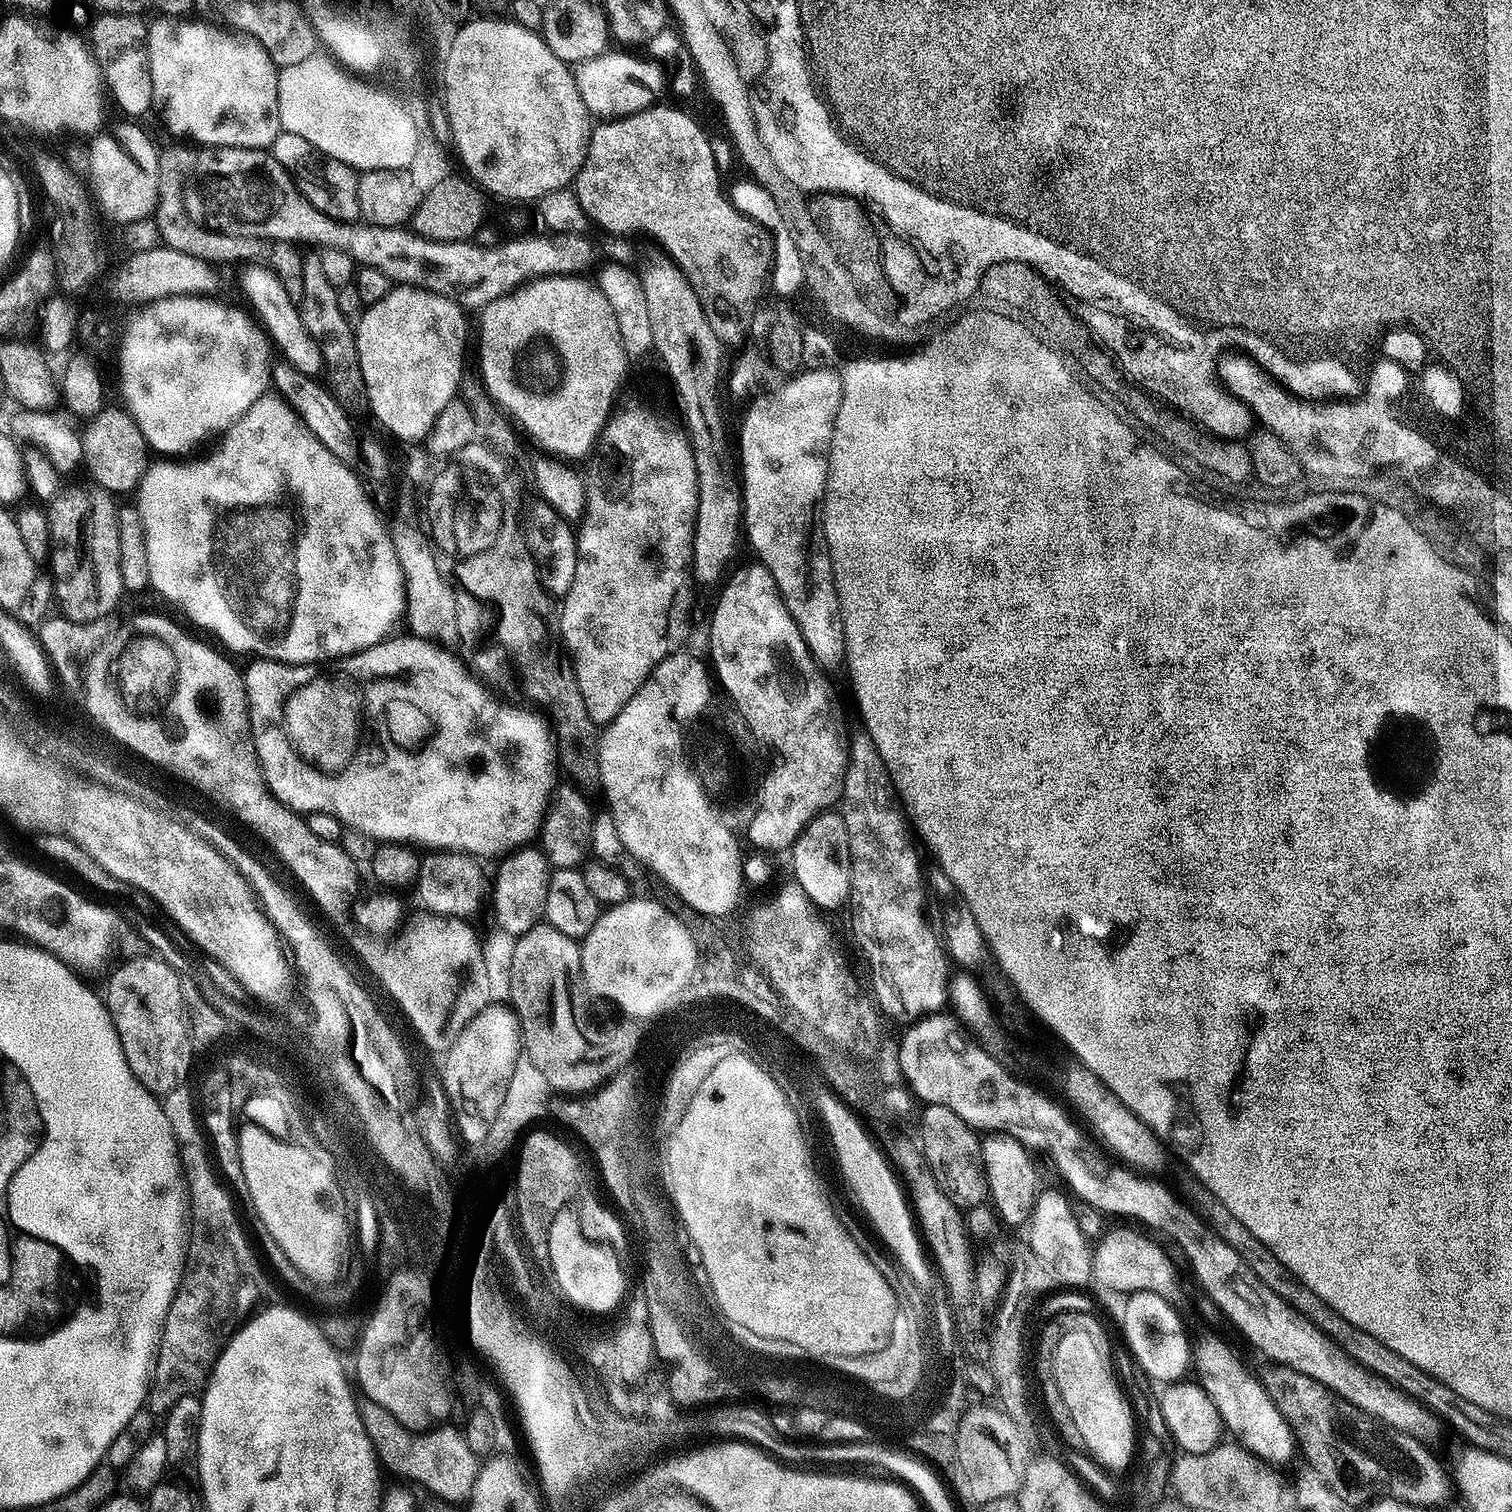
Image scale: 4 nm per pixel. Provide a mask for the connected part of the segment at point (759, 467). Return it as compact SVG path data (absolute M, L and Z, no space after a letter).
M831 367L808 368L793 375L773 392L764 392L752 400L740 424L738 472L743 487L743 535L746 544L756 551L755 559L770 570L776 589L784 600L786 610L794 618L802 638L816 659L819 668L833 674L845 667L844 627L838 594L832 577L832 563L824 537L822 505L828 481L828 449L832 447L832 431L842 402L842 378Z

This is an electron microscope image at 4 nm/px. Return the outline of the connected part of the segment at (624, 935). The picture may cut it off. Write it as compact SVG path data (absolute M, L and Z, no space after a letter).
M630 898L621 904L605 907L594 922L588 936L580 944L580 965L584 970L583 983L593 997L609 1002L616 1008L624 1005L628 1012L648 1016L671 1003L680 992L687 990L690 982L690 949L694 939L690 930L673 917L655 898L636 900Z

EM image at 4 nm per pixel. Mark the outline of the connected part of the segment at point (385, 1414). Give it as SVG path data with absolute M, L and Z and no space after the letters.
M374 1401L361 1403L360 1417L367 1437L375 1447L381 1465L400 1478L424 1486L430 1493L448 1504L463 1505L471 1497L479 1472L480 1458L474 1453L463 1433L457 1428L432 1428L427 1432L414 1432L402 1426L394 1414Z

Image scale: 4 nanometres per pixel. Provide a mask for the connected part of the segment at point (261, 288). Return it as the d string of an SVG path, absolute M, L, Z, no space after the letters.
M248 266L241 272L244 273L240 276L240 286L248 295L249 302L256 307L257 314L264 319L263 327L275 347L281 348L283 359L304 374L310 377L319 377L320 368L322 372L325 367L323 347L320 341L312 335L312 332L306 330L300 317L297 301L290 298L290 294L284 289L280 278L274 275L271 268L267 266Z

